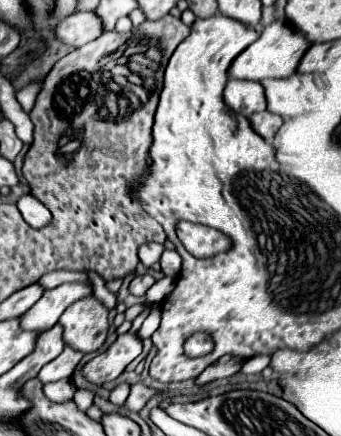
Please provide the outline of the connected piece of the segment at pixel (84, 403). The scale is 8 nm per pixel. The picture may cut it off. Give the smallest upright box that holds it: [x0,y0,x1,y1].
[74,390,94,410]

